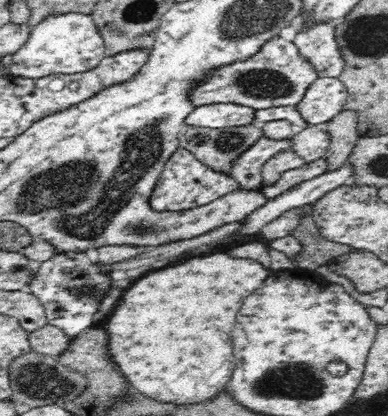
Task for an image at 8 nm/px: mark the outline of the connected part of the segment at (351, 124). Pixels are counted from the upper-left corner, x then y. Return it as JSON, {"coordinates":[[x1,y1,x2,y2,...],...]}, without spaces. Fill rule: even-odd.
{"coordinates":[[343,111,317,127,329,132,330,145,324,158,327,161,327,170,347,164,356,141,361,137,357,131,357,112]]}

